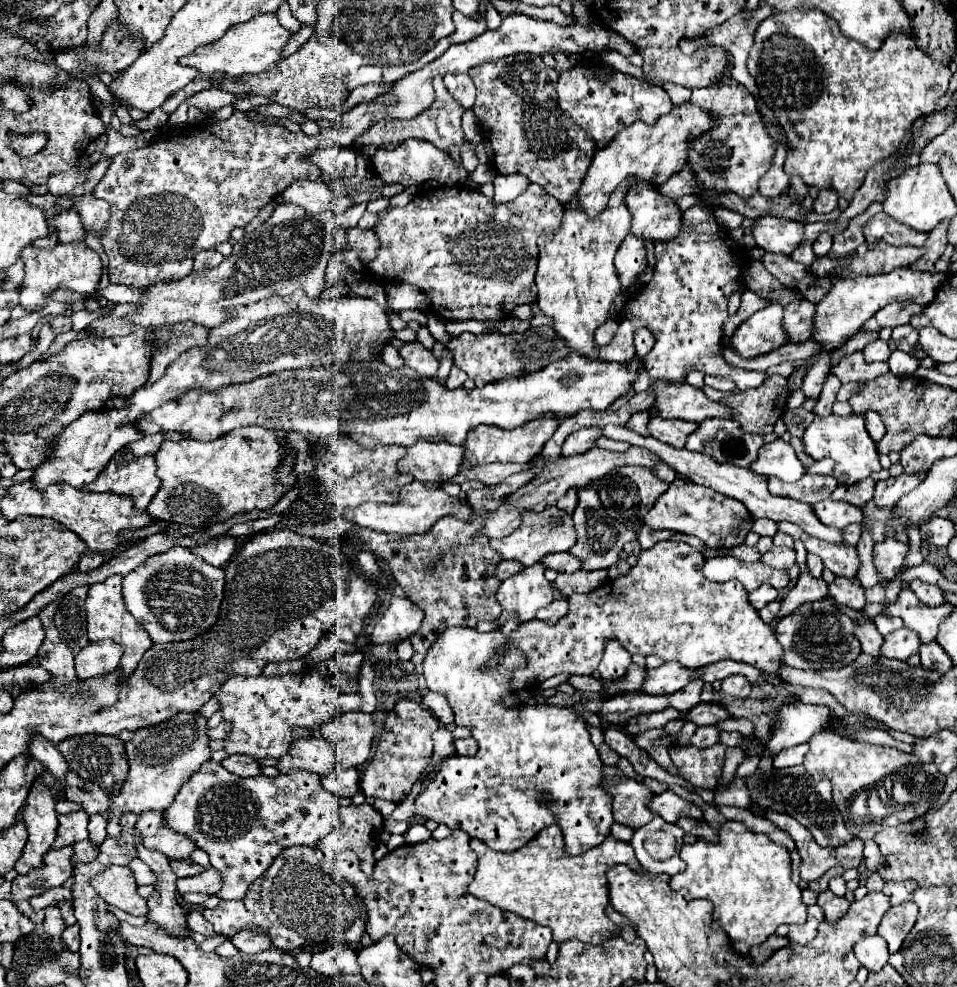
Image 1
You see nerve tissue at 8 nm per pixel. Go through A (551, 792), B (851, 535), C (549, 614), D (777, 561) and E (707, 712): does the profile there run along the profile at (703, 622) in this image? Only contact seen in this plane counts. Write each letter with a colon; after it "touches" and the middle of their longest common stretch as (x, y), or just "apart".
A: touches (520, 667)
B: apart
C: touches (559, 618)
D: apart
E: apart

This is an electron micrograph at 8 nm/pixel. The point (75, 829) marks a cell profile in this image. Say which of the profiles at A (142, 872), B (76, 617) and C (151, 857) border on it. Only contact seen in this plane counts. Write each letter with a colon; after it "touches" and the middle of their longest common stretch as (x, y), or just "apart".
A: apart
B: apart
C: apart

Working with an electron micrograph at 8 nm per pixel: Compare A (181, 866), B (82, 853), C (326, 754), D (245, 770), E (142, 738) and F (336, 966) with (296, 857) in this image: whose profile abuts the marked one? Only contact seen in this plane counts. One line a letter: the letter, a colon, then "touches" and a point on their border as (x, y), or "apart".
A: apart
B: apart
C: apart
D: apart
E: apart
F: touches (334, 943)

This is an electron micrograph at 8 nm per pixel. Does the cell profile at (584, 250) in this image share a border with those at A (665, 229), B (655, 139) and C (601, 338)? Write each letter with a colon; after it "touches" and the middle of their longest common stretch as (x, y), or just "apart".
A: touches (627, 207)
B: touches (603, 208)
C: touches (595, 330)

